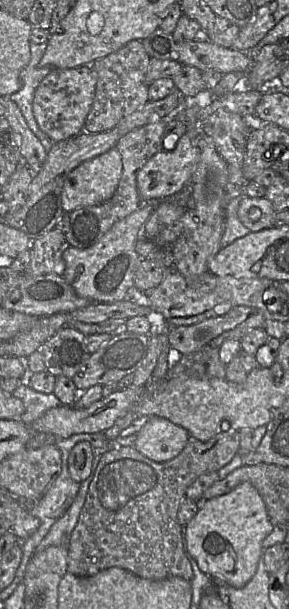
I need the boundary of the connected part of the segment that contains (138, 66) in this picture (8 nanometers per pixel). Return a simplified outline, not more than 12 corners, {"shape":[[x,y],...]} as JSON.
{"shape":[[141,40],[95,60],[82,132],[115,128],[149,101]]}

